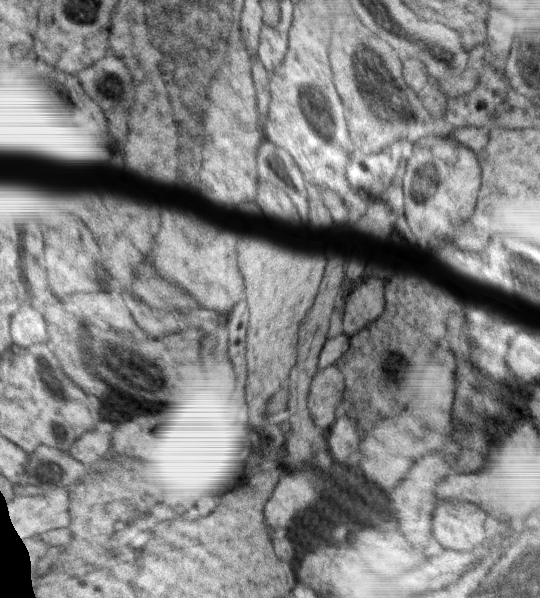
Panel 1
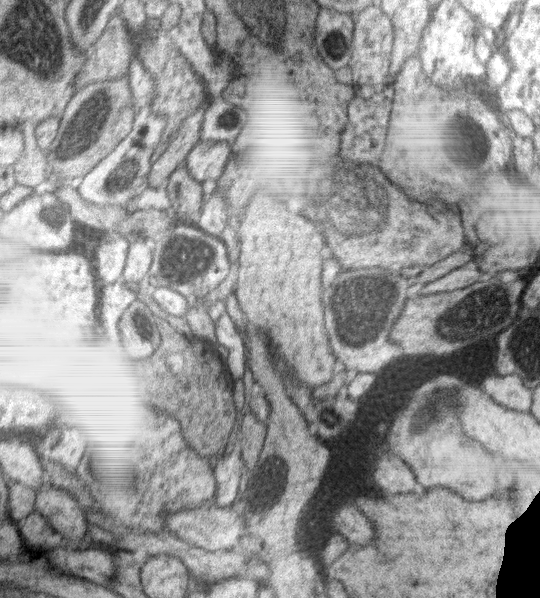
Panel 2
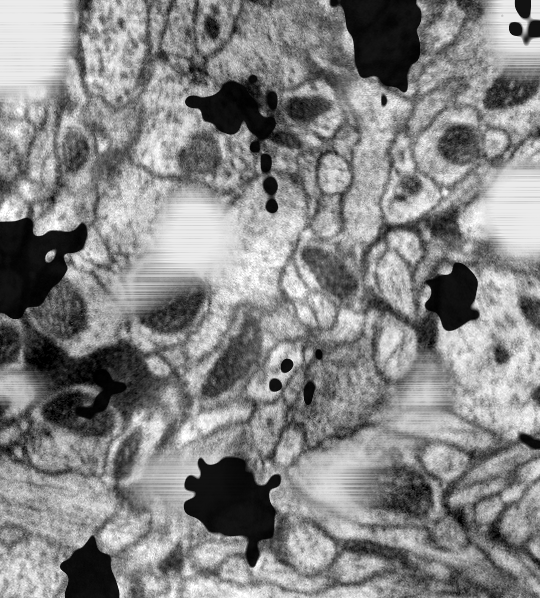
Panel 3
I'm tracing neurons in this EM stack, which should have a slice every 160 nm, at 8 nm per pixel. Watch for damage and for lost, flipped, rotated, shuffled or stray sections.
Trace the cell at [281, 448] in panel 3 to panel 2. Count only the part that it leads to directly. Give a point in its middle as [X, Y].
[228, 473]

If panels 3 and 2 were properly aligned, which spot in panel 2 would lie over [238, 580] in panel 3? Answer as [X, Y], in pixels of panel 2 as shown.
[244, 595]

